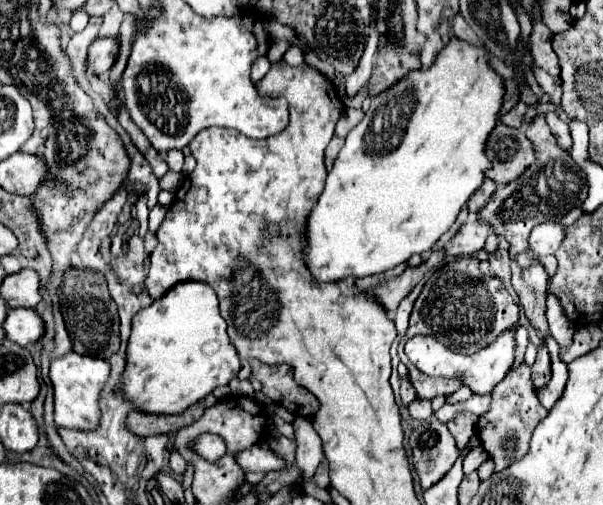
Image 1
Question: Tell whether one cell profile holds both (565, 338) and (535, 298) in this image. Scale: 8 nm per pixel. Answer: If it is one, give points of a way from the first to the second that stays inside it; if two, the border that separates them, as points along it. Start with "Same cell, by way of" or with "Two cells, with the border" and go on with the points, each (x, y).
Two cells, with the border (548, 292), (546, 299), (546, 317), (550, 333)

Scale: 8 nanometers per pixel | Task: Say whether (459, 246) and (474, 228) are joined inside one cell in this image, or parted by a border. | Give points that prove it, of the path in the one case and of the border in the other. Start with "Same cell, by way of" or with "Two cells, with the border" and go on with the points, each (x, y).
Same cell, by way of (468, 237)

